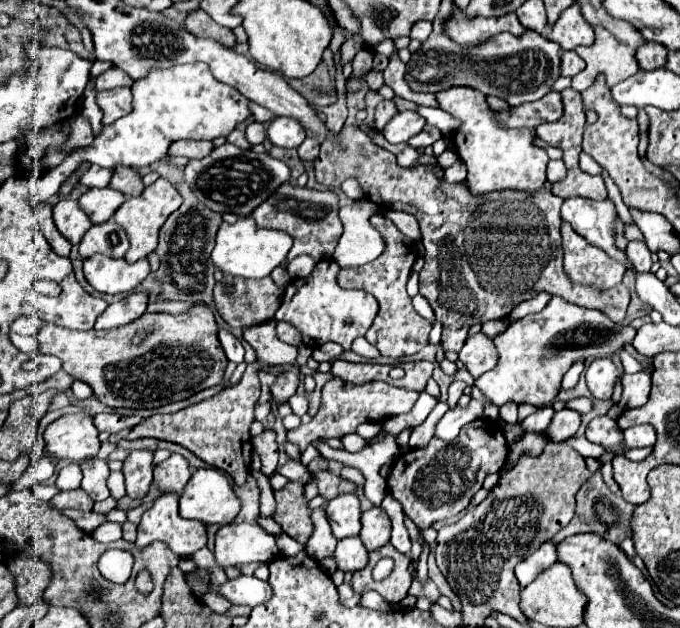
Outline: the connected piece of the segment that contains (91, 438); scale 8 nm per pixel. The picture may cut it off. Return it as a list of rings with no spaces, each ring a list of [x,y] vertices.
[[[87,413],[63,415],[45,429],[47,451],[57,459],[85,461],[99,451],[99,431],[93,425],[93,417]]]

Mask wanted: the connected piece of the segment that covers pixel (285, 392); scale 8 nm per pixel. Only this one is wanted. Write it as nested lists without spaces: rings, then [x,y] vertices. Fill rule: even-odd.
[[[293,367],[291,371],[279,373],[277,379],[275,379],[275,383],[273,383],[273,387],[271,387],[273,399],[277,403],[287,401],[297,391],[297,385],[299,385],[299,367]]]

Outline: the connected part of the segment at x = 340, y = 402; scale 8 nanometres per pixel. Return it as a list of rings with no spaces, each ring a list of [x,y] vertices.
[[[333,377],[331,381],[325,383],[323,387],[323,399],[321,399],[321,409],[313,417],[311,423],[301,425],[291,431],[287,431],[287,439],[305,451],[305,447],[311,441],[317,441],[319,438],[337,438],[341,439],[343,435],[355,433],[357,425],[361,423],[377,423],[387,417],[407,413],[419,399],[417,391],[401,389],[401,387],[391,387],[383,381],[371,381],[365,385],[353,385],[347,381],[341,381],[339,377]]]

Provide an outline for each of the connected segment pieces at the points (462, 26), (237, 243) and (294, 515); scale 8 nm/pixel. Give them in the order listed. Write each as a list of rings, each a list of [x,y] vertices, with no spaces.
[[[455,9],[453,17],[445,23],[445,31],[459,45],[477,45],[503,31],[509,31],[511,35],[525,33],[515,13],[507,13],[503,17],[489,17],[489,19],[485,17],[465,19],[465,15],[459,9]]]
[[[245,217],[245,219],[237,219],[233,225],[223,223],[219,227],[211,259],[213,259],[215,267],[219,267],[223,273],[229,273],[229,275],[255,277],[255,279],[257,277],[267,277],[275,267],[285,263],[287,253],[293,245],[291,239],[293,237],[283,233],[283,231],[261,229],[261,227],[255,225],[255,221],[251,217]]]
[[[289,481],[283,489],[275,491],[277,507],[273,511],[273,521],[299,543],[307,543],[313,533],[311,509],[305,501],[305,487],[303,483]]]

